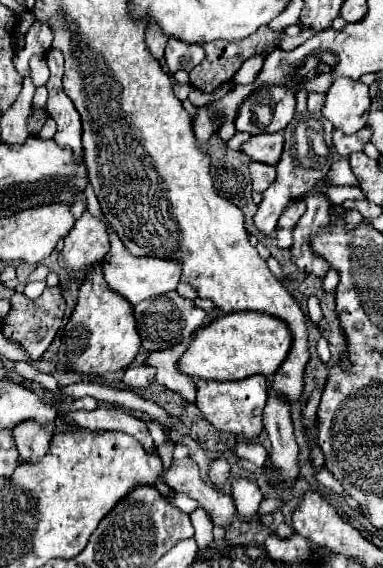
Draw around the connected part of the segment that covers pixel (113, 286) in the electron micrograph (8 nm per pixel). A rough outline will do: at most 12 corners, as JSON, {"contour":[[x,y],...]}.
{"contour":[[91,184],[87,210],[109,228],[101,262],[109,290],[139,304],[175,290],[181,264],[131,256],[107,224]]}

